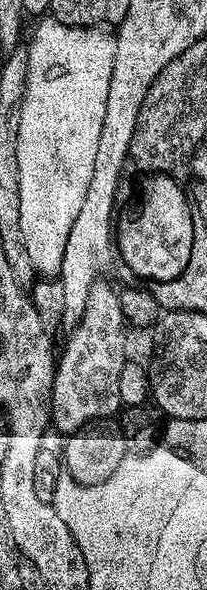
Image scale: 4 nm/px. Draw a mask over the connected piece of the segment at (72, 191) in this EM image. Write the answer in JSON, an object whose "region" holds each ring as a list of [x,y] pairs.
{"region":[[[50,17],[40,18],[36,23],[39,24],[35,27],[35,36],[26,46],[29,69],[25,101],[21,105],[21,129],[17,136],[17,173],[21,189],[19,212],[21,237],[25,237],[29,261],[33,261],[40,276],[55,277],[65,257],[65,241],[77,221],[77,213],[81,213],[85,189],[89,189],[93,177],[101,121],[105,121],[105,101],[109,98],[109,80],[113,77],[115,36],[102,26],[70,27]]]}

